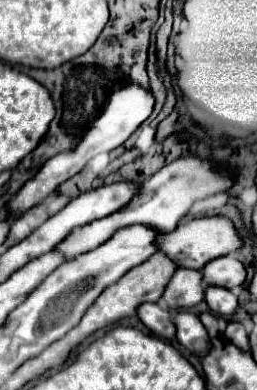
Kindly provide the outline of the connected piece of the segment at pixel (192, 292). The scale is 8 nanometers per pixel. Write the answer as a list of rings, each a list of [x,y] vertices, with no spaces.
[[[178,269],[168,281],[160,303],[166,309],[190,309],[204,299],[202,273],[194,269]]]

